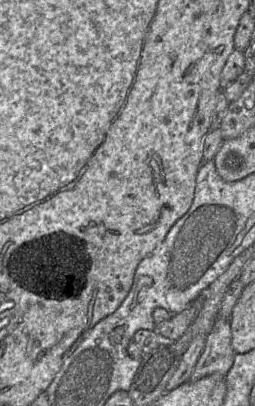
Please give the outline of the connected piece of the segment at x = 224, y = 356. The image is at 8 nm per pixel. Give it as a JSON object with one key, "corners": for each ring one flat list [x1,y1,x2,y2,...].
{"corners":[[217,318,213,328,205,337,204,348,189,381,197,381,213,374,225,376,232,367,234,355,229,319]]}

